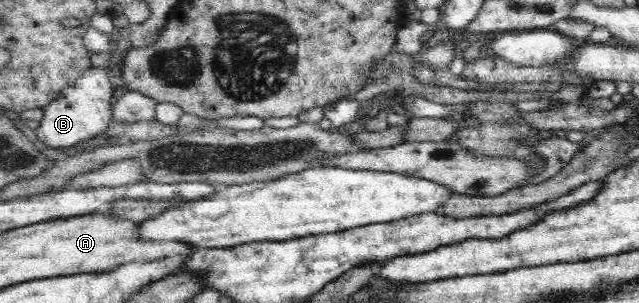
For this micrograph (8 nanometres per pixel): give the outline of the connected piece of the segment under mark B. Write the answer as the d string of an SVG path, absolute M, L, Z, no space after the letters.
M90 67L88 72L76 79L70 87L67 87L58 99L43 108L43 118L38 128L34 130L38 140L52 146L52 148L70 148L71 146L76 146L79 142L87 141L96 138L96 135L103 134L112 122L113 111L112 103L110 102L112 97L114 95L112 94L112 83L108 78L108 68Z

